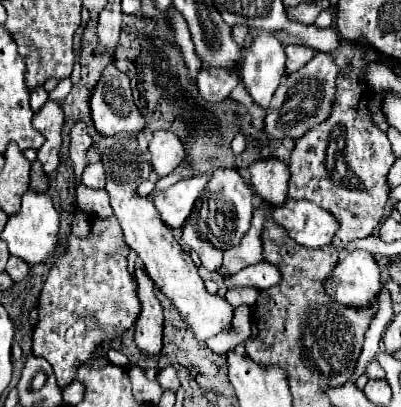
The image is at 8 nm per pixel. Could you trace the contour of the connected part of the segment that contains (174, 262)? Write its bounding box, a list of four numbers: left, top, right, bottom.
[101,137,233,343]

